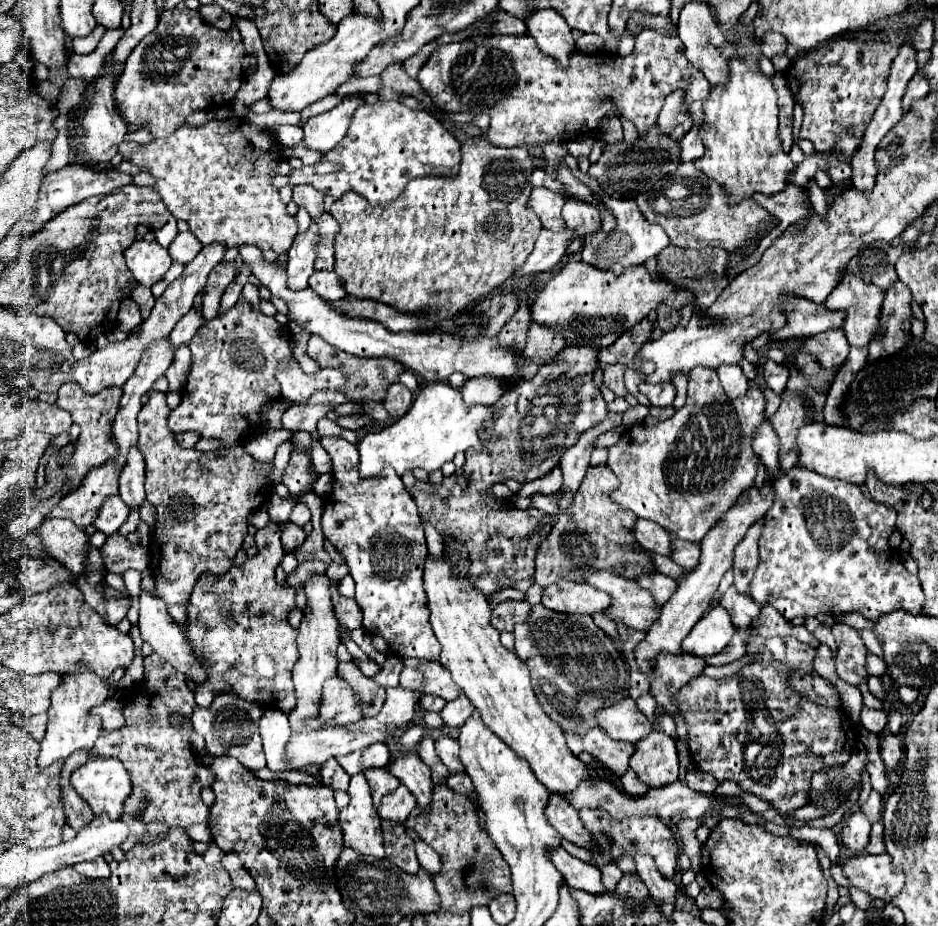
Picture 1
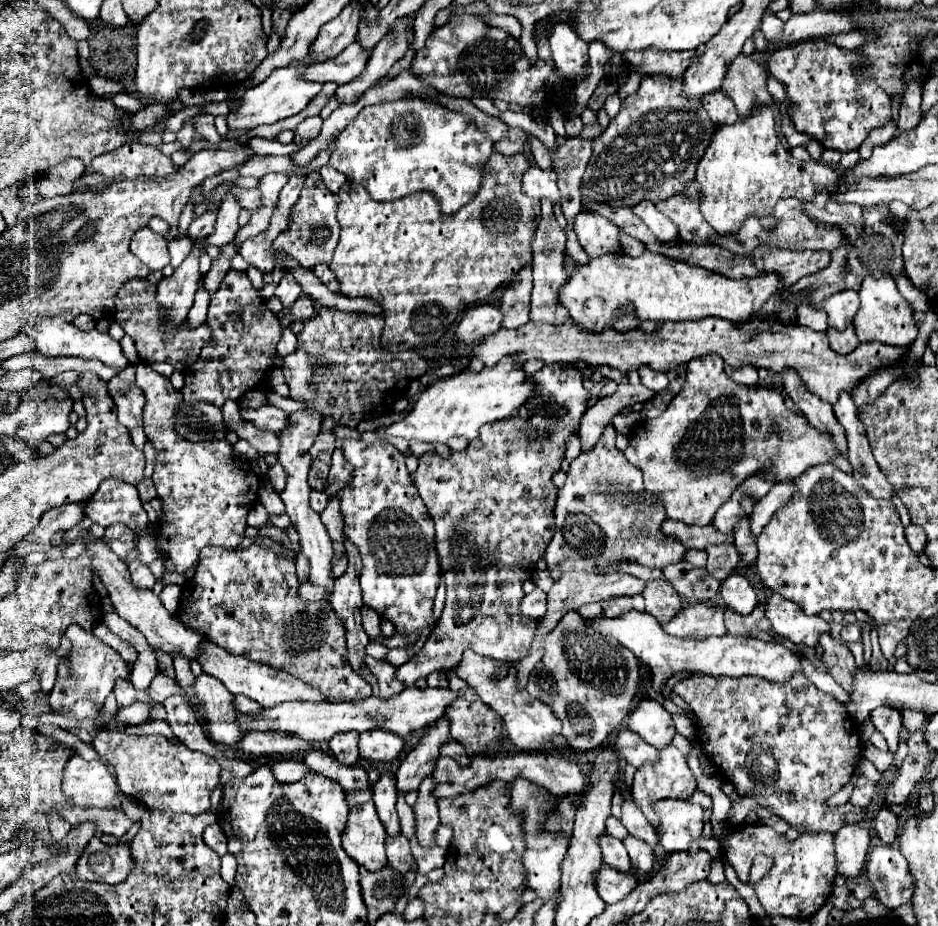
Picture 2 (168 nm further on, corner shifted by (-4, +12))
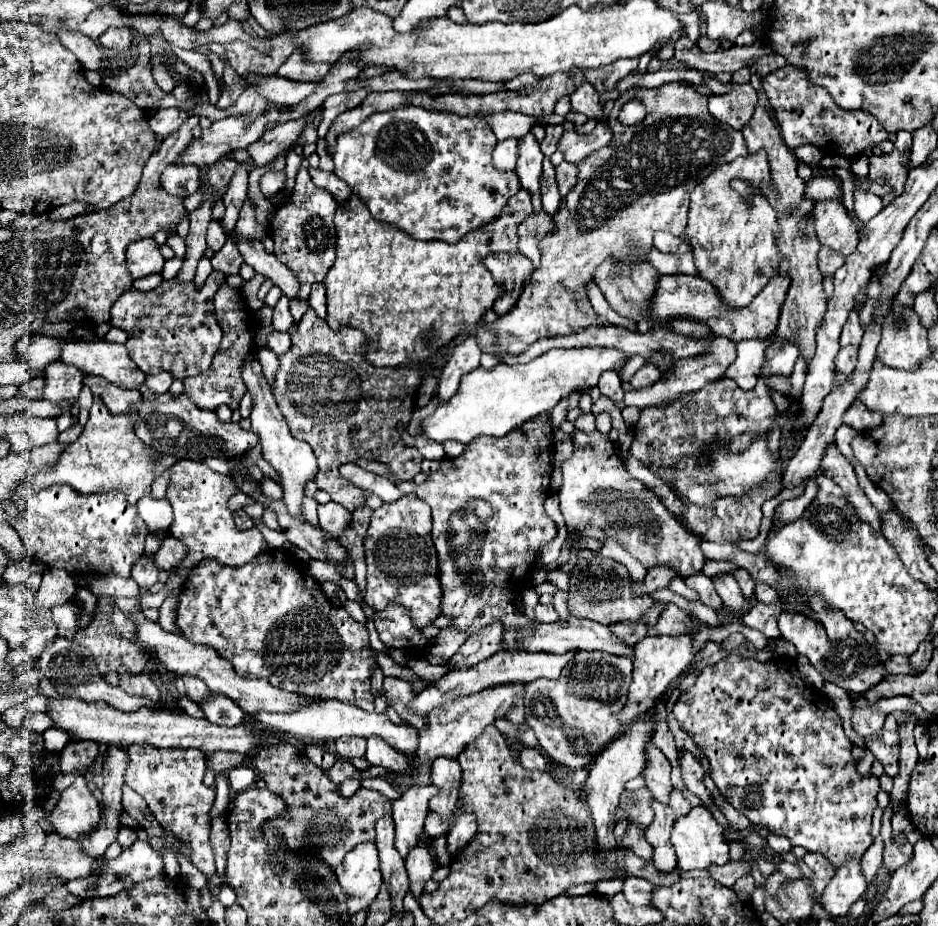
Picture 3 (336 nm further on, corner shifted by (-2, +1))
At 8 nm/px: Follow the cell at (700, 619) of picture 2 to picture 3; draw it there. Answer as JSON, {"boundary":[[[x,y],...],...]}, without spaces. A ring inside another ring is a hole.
{"boundary":[[[680,634],[680,636],[646,636],[642,642],[636,644],[636,658],[634,658],[634,680],[628,690],[628,702],[622,708],[622,722],[630,722],[648,708],[654,706],[654,702],[660,698],[660,694],[668,688],[672,680],[682,676],[688,666],[694,664],[696,660],[696,650],[694,650],[694,636],[692,634]]]}

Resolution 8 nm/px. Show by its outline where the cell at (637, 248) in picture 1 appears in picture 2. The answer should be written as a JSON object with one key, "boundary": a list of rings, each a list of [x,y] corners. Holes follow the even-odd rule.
{"boundary":[[[642,201],[638,203],[636,207],[632,207],[636,215],[640,215],[640,219],[654,231],[654,235],[662,241],[674,241],[678,239],[678,227],[668,219],[664,217],[652,201]]]}

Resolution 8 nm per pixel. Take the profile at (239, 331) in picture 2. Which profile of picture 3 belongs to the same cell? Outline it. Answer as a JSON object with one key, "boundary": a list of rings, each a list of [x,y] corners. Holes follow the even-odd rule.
{"boundary":[[[227,282],[221,285],[214,296],[214,305],[216,320],[218,320],[218,324],[222,326],[222,332],[224,332],[222,344],[220,344],[220,348],[218,348],[218,352],[214,356],[214,362],[212,362],[208,372],[202,372],[198,376],[192,376],[192,378],[184,380],[184,394],[202,410],[216,410],[222,404],[226,404],[232,410],[236,410],[238,404],[240,404],[240,398],[246,392],[246,384],[242,380],[242,366],[244,366],[244,358],[254,349],[251,344],[255,330],[254,327],[244,321],[245,305],[239,299],[235,289],[228,285]]]}

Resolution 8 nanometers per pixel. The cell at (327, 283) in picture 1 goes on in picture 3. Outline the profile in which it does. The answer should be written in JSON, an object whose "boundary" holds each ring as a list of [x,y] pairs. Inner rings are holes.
{"boundary":[[[314,282],[312,292],[308,296],[308,304],[316,310],[320,318],[326,318],[326,288],[322,282]]]}

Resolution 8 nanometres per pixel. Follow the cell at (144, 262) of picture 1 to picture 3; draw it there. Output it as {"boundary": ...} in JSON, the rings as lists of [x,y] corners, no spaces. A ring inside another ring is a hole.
{"boundary":[[[144,238],[128,246],[126,262],[132,278],[144,278],[150,274],[160,274],[166,260],[160,254],[158,244],[152,238]]]}

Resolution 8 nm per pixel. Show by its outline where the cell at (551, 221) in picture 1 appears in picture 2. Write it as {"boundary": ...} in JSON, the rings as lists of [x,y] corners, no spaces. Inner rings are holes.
{"boundary":[[[530,161],[528,171],[524,173],[522,179],[522,191],[528,197],[536,197],[536,199],[550,199],[550,201],[558,201],[560,199],[560,191],[556,185],[556,173],[554,169],[540,169],[534,161]]]}

